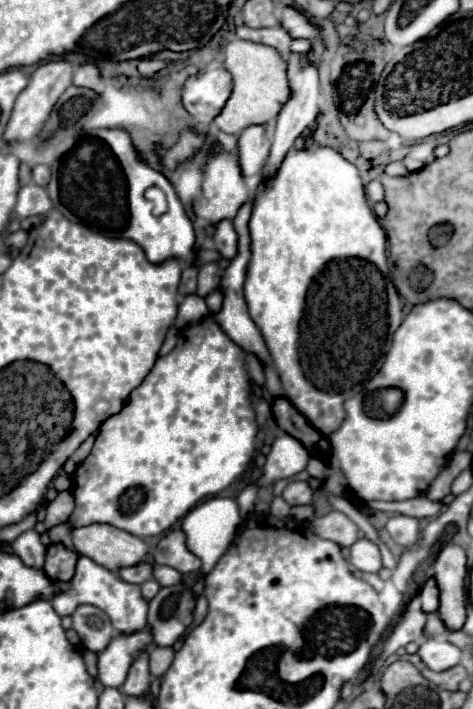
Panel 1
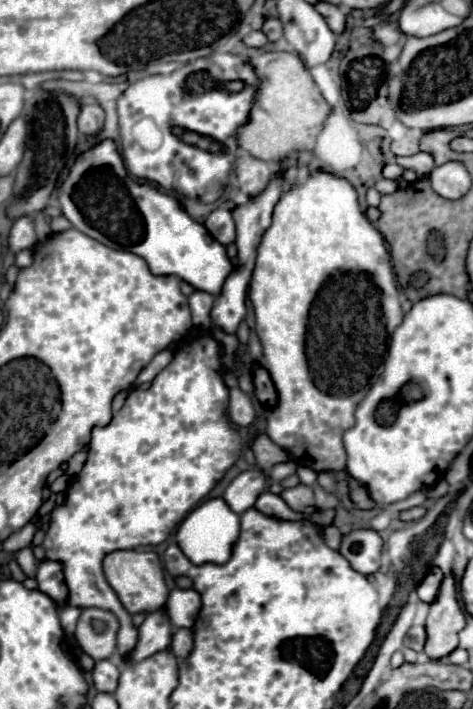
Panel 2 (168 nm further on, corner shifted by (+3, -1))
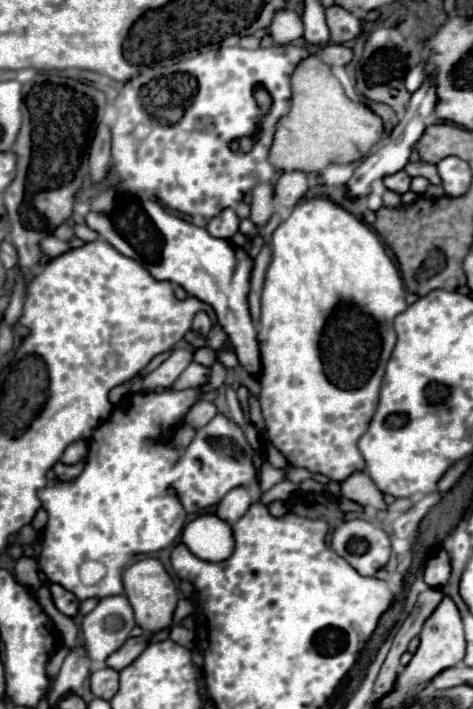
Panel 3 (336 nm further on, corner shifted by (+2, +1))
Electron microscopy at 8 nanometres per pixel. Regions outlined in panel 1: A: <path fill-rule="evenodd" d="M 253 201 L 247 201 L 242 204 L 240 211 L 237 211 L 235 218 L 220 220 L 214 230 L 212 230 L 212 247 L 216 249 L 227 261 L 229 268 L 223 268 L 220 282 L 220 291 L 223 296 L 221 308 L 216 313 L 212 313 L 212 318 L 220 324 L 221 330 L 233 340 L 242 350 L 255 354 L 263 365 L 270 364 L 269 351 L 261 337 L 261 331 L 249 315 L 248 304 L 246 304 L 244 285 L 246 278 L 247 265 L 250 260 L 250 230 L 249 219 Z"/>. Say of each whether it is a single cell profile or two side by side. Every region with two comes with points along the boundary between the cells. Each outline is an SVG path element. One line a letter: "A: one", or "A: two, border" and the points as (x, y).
A: two, border (232, 219), (232, 226), (237, 236), (237, 251), (227, 262)

